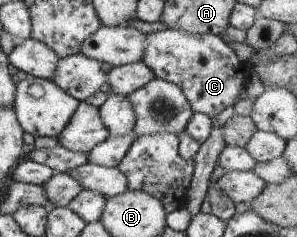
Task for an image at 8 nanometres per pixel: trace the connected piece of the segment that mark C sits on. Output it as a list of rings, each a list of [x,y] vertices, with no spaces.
[[[159,29],[147,34],[143,63],[155,78],[177,85],[194,113],[201,112],[213,120],[239,101],[239,92],[251,77],[247,63],[239,60],[222,36],[191,34],[181,29]]]

